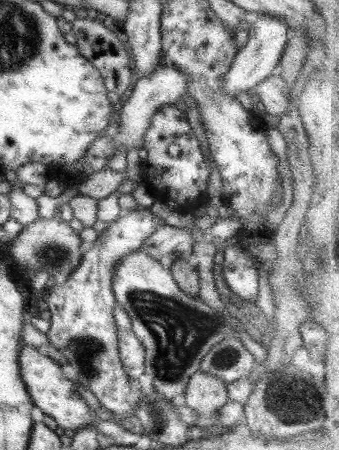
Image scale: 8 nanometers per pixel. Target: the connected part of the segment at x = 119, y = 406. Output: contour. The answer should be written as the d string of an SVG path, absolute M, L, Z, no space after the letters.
M148 208L134 209L121 214L118 219L108 224L90 245L85 246L79 265L69 273L69 277L60 282L54 282L50 289L46 291L46 303L50 313L49 329L46 333L49 343L67 360L68 371L75 375L78 385L91 391L97 398L99 405L112 413L115 419L111 421L120 423L120 419L133 415L141 389L135 379L129 379L123 371L123 365L118 357L118 339L116 335L116 325L112 316L113 305L116 301L111 290L111 275L115 269L115 263L123 257L139 249L145 237L149 237L158 219L148 211Z

